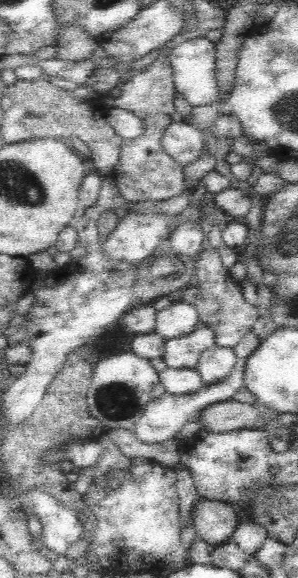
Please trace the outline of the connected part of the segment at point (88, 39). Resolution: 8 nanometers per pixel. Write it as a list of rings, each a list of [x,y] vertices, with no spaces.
[[[71,24],[58,36],[55,58],[80,61],[94,57],[98,42],[80,24]]]

